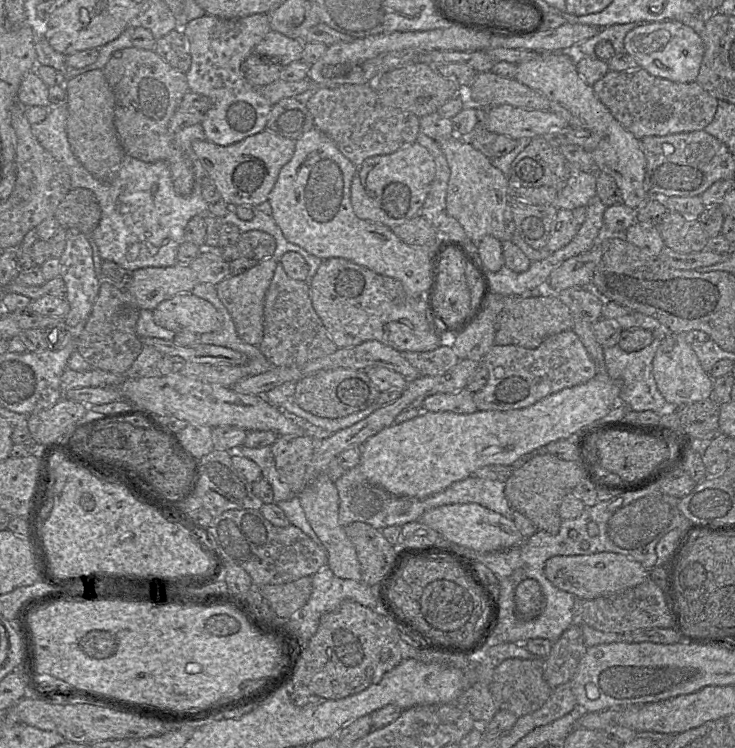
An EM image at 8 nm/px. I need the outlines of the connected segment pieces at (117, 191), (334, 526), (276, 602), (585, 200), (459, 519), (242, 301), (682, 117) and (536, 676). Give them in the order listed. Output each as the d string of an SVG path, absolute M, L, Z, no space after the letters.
M67 104L49 107L46 118L31 124L31 131L41 146L67 170L72 188L86 188L94 194L102 217L92 233L100 256L131 272L147 267L170 267L176 265L177 251L184 242L184 230L195 215L208 213L208 204L202 196L202 179L206 176L200 160L192 149L194 140L206 139L201 123L174 133L177 145L194 167L194 187L188 196L176 193L169 164L165 161L143 162L125 155L114 170L110 180L96 179L76 158L71 150L67 133Z
M321 473L298 494L306 518L327 552L327 567L342 579L361 581L355 547L338 522L339 497L335 482Z
M304 576L284 584L266 584L261 586L261 592L281 619L289 619L309 600L312 579L311 576Z
M570 165L570 177L553 205L557 209L574 210L587 206L596 195L596 172L586 173Z
M476 503L449 504L431 508L422 514L418 522L437 531L450 543L477 553L509 549L525 541L513 520Z
M274 257L267 258L242 273L230 275L216 285L218 297L231 314L238 336L249 345L259 346L262 341L264 335L264 299L277 263L278 261Z
M640 67L621 72L609 71L592 88L615 119L638 140L646 136L704 130L713 120L718 104L718 100L696 81L675 83L655 77Z
M510 658L496 664L489 689L499 710L524 716L540 709L549 698L552 688L543 677L543 659Z

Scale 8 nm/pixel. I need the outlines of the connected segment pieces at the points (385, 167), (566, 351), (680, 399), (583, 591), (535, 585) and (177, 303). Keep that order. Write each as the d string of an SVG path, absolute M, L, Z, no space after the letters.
M416 141L391 154L369 157L356 165L351 181L353 211L362 220L394 228L420 213L434 176L433 157Z
M572 329L547 337L534 349L494 344L481 363L489 374L486 385L473 393L473 400L481 411L526 408L564 388L584 384L597 374L594 362Z
M667 333L663 337L653 360L653 374L658 390L670 404L682 405L713 398L714 379L702 368L684 334Z
M614 552L554 556L545 563L545 574L549 581L583 601L619 595L650 578L650 571L634 559Z
M534 579L523 580L515 590L514 602L518 619L536 618L544 610L544 595L539 583Z
M191 292L162 301L152 313L158 326L174 333L184 331L202 335L223 326L223 317L217 309Z

